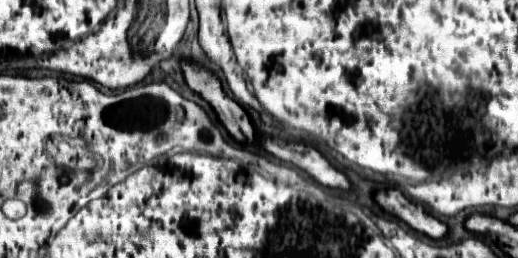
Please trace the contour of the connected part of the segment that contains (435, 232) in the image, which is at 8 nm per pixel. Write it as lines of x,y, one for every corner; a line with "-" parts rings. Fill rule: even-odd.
386,190
376,194
376,202
396,218
404,220
412,230
426,234
434,240
442,240
448,236
448,226
442,224
438,218
426,212
420,202
408,200
400,190

